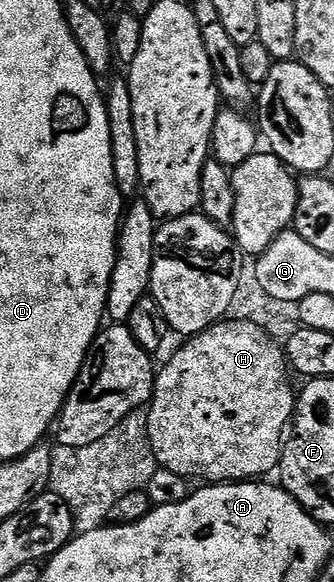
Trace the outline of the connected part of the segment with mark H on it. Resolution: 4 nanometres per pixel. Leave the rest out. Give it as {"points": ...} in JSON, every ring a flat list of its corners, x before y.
{"points":[[221,320,208,330,191,335,185,342,188,343,161,370,159,367,152,387,152,401,146,410,148,413,148,440,152,445,158,466,177,473,178,476,187,480,204,478,200,480,208,484,260,480,268,476,271,470,273,473,279,467,282,443,285,441,286,431,289,429,292,416,296,413,296,394,294,393,294,386,292,390,291,384,288,383,290,367,284,357,281,343,266,332,262,332,262,328,258,328,258,324,235,320]]}

